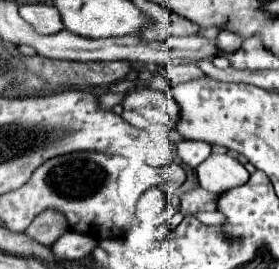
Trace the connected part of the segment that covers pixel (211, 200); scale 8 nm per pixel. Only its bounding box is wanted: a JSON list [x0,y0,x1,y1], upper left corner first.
[180,187,218,215]

